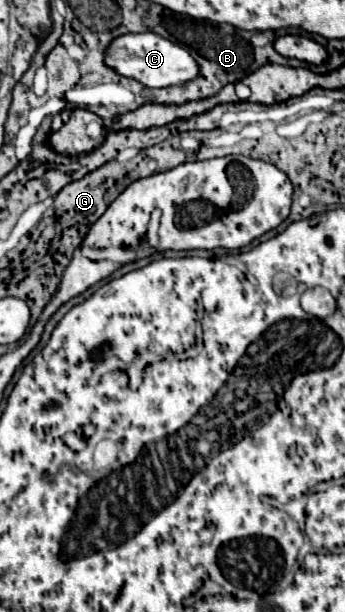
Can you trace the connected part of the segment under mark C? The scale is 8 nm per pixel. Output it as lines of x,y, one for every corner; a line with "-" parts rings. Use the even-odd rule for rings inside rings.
127,33
123,37
117,37
111,45
111,51
107,53
107,65
111,65
119,75
137,79
145,87
159,89
159,87
171,87
171,85
183,85
187,81
193,81
199,77
199,65
191,57
187,49
181,45
157,35
157,33

